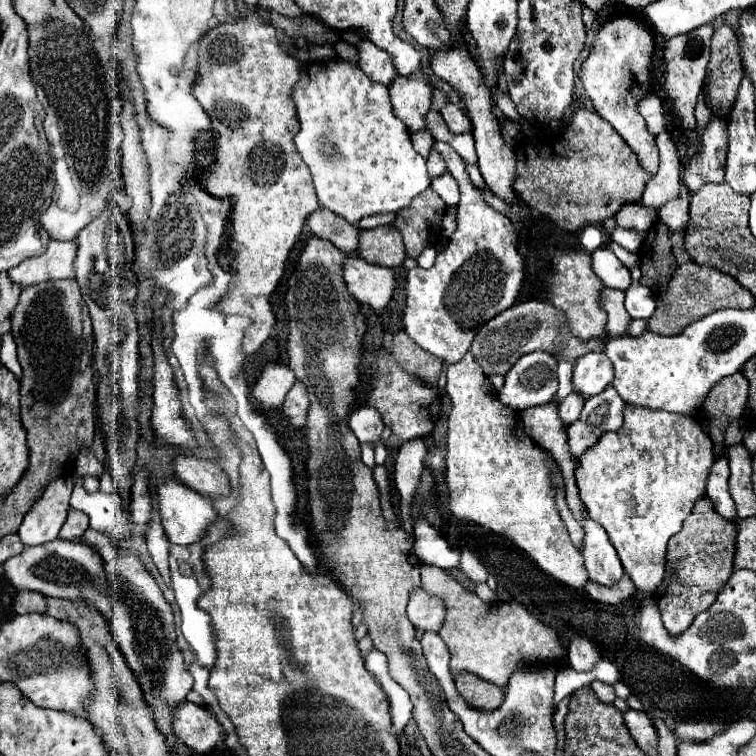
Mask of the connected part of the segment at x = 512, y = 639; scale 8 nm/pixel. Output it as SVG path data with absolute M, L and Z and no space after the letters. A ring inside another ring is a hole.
M431 565L421 567L421 583L427 593L437 595L447 607L445 623L439 629L439 635L449 647L449 669L453 673L473 673L489 683L505 687L509 675L515 669L523 667L523 661L533 661L533 657L545 661L565 655L557 633L553 633L553 629L547 625L541 625L541 621L537 621L537 617L517 601L489 605L481 601L473 591L459 585L443 569Z

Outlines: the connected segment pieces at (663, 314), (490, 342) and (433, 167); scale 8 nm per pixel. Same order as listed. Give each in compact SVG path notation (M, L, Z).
M693 261L679 265L667 285L667 291L661 295L661 301L657 301L657 309L651 315L647 329L651 333L663 333L663 335L677 335L693 321L699 321L701 317L725 309L725 307L741 307L751 309L755 305L755 297L743 287L733 281L733 277L705 265L697 265Z
M533 299L533 301L517 303L511 309L487 321L485 325L481 325L469 351L473 353L477 365L483 369L485 375L493 375L493 373L505 375L509 371L509 365L513 365L513 361L537 349L543 349L543 351L549 351L553 355L561 355L563 359L573 361L581 357L581 353L601 351L605 345L603 339L589 341L589 345L581 345L581 341L569 341L569 337L561 337L561 329L557 329L557 325L561 325L561 313L557 313L557 309L549 309L545 301Z
M431 149L431 155L427 159L427 173L429 173L429 177L431 179L441 177L445 171L447 171L445 169L445 161L441 161L441 155L435 149Z

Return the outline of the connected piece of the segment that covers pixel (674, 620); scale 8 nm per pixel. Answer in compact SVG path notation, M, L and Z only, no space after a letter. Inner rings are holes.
M701 497L691 515L685 519L683 529L669 539L667 547L667 571L661 589L655 593L657 607L663 617L663 625L671 637L687 631L693 619L707 611L717 599L733 573L729 557L733 555L733 537L737 537L737 525L717 515L709 497Z

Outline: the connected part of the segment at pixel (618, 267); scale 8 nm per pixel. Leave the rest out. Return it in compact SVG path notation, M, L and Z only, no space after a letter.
M599 247L593 251L593 271L611 289L625 291L633 281L629 269L607 247Z

